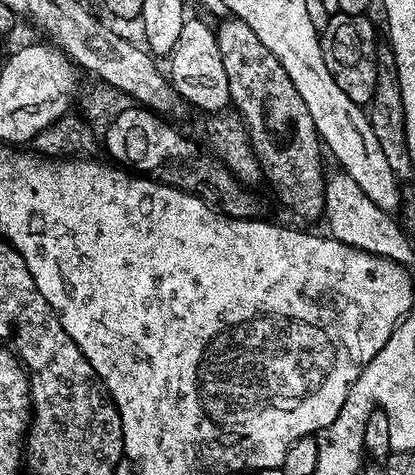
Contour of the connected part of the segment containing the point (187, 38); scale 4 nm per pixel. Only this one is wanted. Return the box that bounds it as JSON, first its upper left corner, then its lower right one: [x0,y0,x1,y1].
[170,19,230,114]

